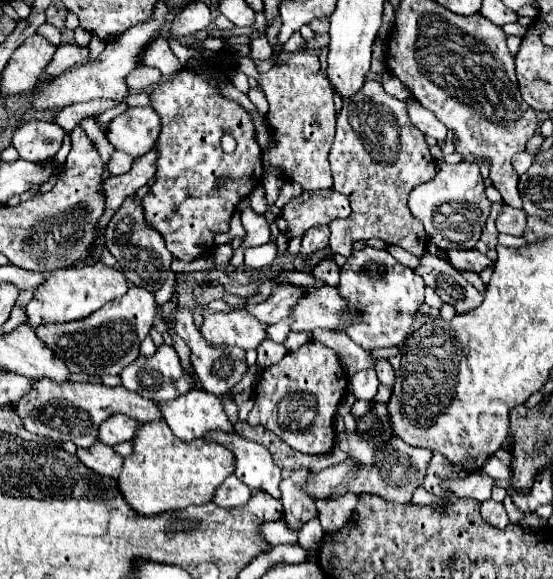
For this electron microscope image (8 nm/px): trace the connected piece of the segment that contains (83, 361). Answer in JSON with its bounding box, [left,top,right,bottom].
[34,286,156,376]

